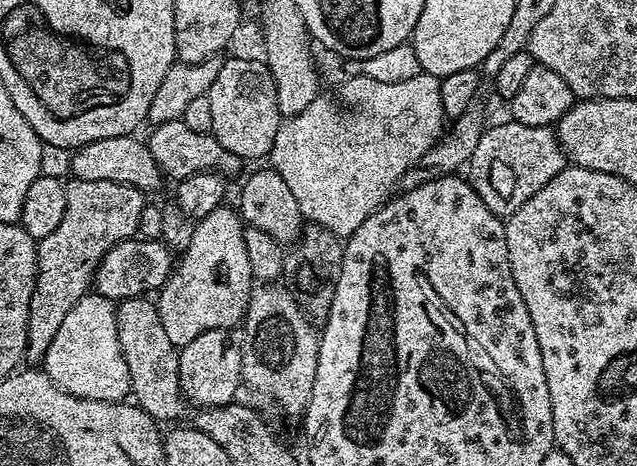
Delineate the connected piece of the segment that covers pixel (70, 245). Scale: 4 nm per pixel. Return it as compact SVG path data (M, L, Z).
M70 178L65 183L67 209L63 221L48 237L37 240L37 280L31 297L27 321L27 349L24 362L37 365L44 360L47 349L67 313L84 295L90 294L99 269L99 261L119 241L138 234L137 226L145 215L146 196L138 187L115 181L83 181Z

